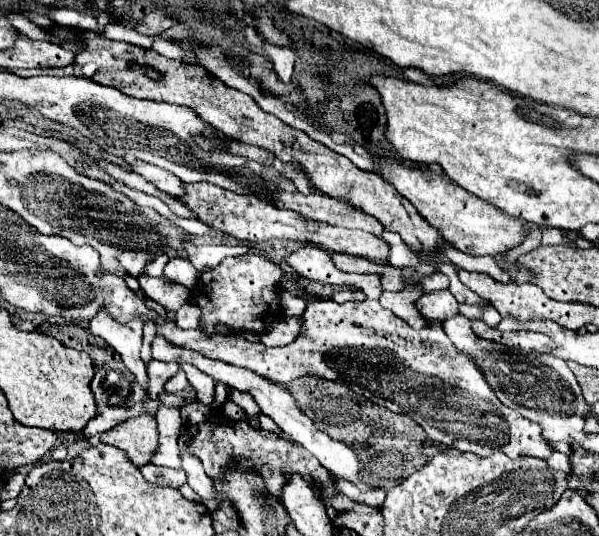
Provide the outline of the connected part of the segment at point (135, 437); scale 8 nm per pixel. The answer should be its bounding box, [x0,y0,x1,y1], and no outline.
[100,413,158,467]

